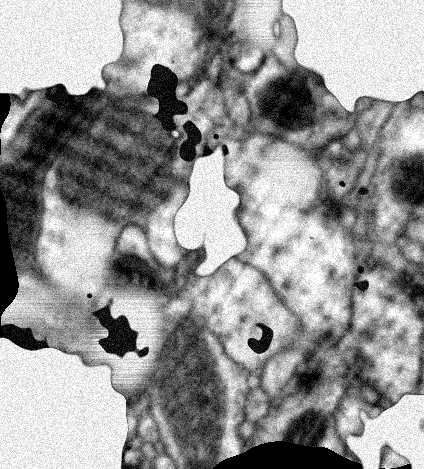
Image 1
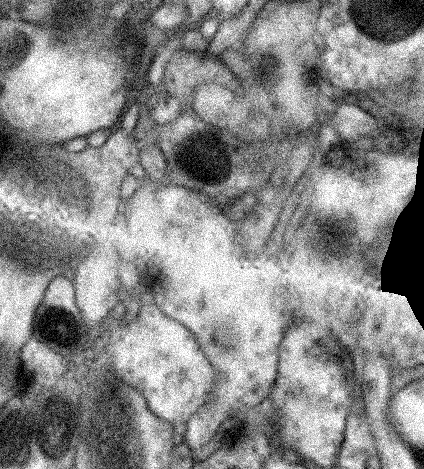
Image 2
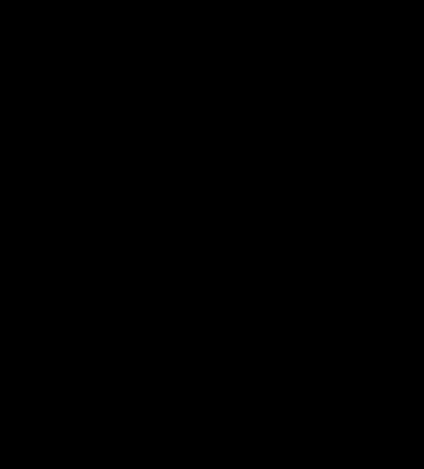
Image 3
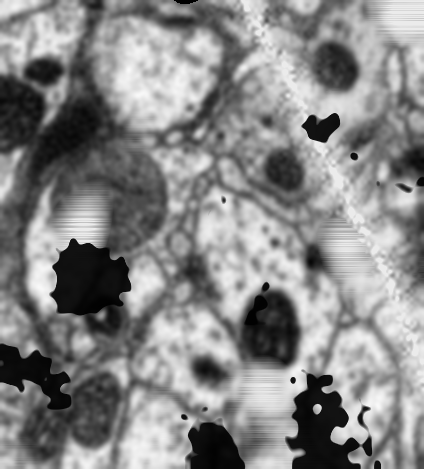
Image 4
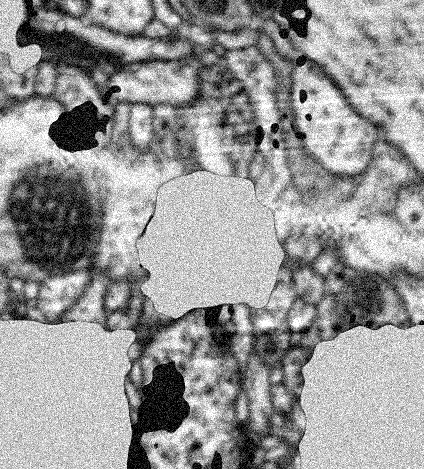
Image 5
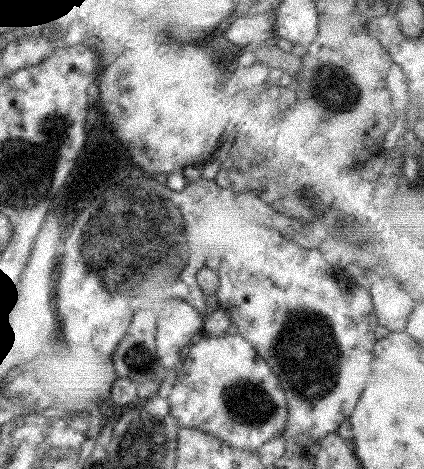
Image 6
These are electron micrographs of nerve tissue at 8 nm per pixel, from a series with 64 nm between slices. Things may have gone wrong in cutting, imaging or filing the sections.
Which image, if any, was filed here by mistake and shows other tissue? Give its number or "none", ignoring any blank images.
5

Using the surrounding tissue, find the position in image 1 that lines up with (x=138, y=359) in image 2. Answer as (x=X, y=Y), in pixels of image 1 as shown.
(x=212, y=304)

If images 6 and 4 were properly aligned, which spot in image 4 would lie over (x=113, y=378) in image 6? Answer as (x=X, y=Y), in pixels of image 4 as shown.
(x=73, y=329)

